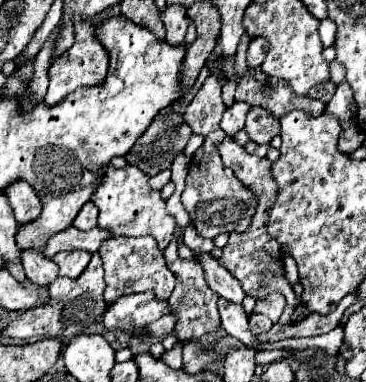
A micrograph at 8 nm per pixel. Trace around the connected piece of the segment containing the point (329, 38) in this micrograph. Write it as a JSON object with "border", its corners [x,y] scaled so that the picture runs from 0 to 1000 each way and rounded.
{"border":[[[896,47],[874,52],[869,84],[874,84],[880,115],[885,115],[885,120],[907,120],[907,110],[913,110],[913,89],[918,89],[918,68],[913,68],[913,63],[907,63]]]}

